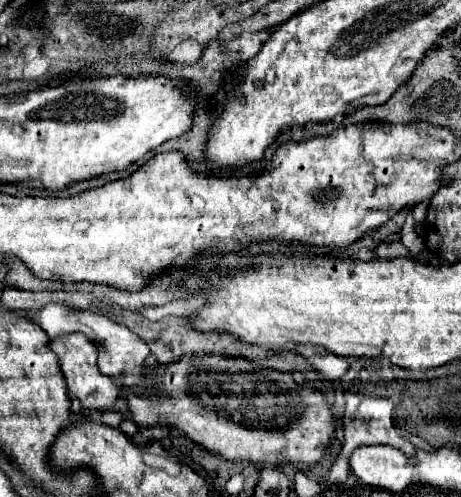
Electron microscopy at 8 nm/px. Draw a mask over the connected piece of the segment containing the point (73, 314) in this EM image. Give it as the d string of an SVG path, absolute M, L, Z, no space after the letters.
M48 302L42 310L38 312L18 312L24 318L34 320L46 334L48 338L56 338L62 334L70 334L70 332L82 332L96 348L98 348L98 366L100 372L106 376L118 376L126 386L146 386L148 382L140 378L140 374L144 372L144 360L148 358L150 350L148 346L134 334L130 332L126 326L112 322L106 316L94 314L90 310L78 310L78 308L70 308L64 302Z

